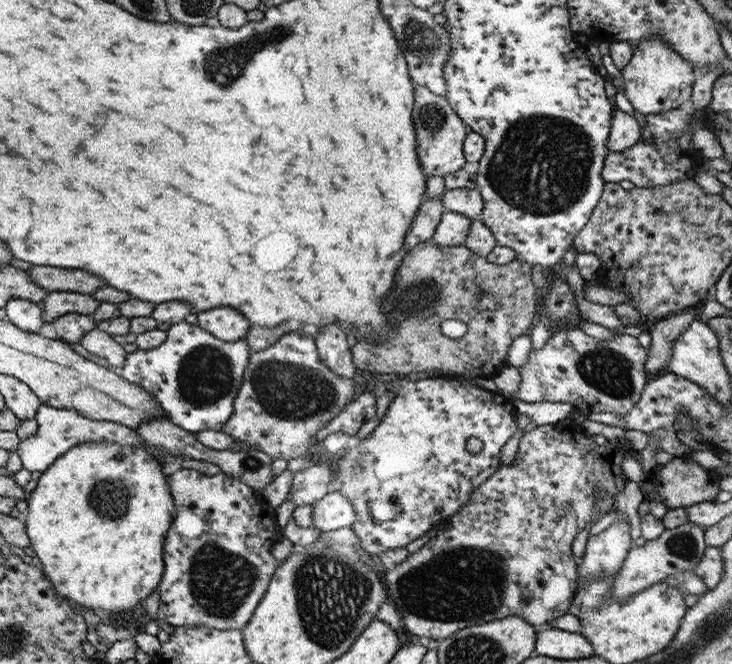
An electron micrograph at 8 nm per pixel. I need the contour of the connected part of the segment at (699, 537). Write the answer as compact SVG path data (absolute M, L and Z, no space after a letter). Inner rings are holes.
M687 522L678 528L666 529L658 539L648 540L642 547L631 548L620 570L615 573L610 598L612 600L628 598L632 594L638 594L638 592L664 581L670 574L678 575L684 569L696 567L707 547L705 529L695 523Z

